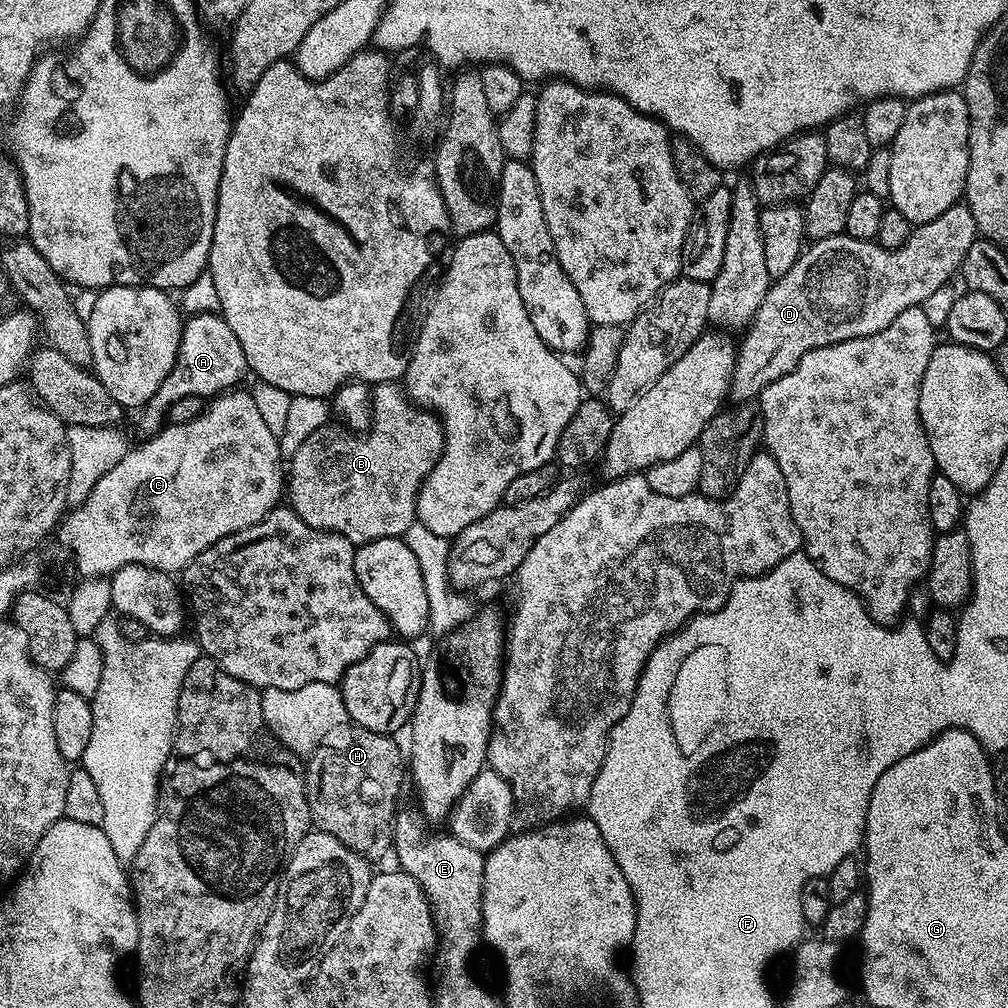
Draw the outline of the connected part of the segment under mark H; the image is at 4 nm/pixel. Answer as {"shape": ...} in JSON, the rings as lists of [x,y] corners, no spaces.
{"shape":[[[340,724],[307,757],[303,769],[304,793],[310,806],[312,824],[319,831],[330,834],[342,842],[350,850],[354,850],[365,860],[376,862],[379,856],[389,855],[393,847],[392,823],[396,821],[398,805],[396,799],[400,796],[400,787],[406,780],[406,756],[400,753],[392,736],[383,736],[374,730],[360,728],[357,724]]]}

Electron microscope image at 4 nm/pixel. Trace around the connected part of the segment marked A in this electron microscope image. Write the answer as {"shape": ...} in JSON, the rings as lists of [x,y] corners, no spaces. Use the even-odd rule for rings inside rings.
{"shape":[[[203,312],[197,316],[188,316],[183,321],[178,354],[166,382],[162,382],[162,386],[158,386],[158,390],[149,398],[147,404],[139,409],[138,416],[140,416],[140,428],[144,431],[143,435],[145,437],[155,436],[161,428],[165,427],[168,408],[174,406],[174,402],[178,402],[178,398],[190,398],[191,396],[215,398],[235,389],[239,385],[236,383],[243,376],[246,376],[247,372],[246,354],[242,354],[242,346],[238,346],[238,338],[234,338],[234,330],[230,330],[230,326],[225,322],[223,316],[214,312]]]}

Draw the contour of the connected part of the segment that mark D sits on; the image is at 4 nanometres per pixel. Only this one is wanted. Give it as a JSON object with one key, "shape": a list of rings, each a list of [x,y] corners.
{"shape":[[[967,203],[950,206],[946,214],[938,214],[929,224],[913,227],[912,237],[900,248],[884,248],[870,240],[850,238],[847,234],[822,238],[809,243],[800,253],[798,262],[790,266],[787,274],[773,280],[762,306],[748,325],[744,342],[740,342],[736,354],[736,365],[732,375],[730,396],[736,402],[752,402],[770,382],[790,374],[798,362],[810,350],[827,344],[846,342],[850,338],[862,338],[886,330],[902,310],[919,308],[934,294],[934,290],[945,287],[951,276],[960,271],[966,250],[978,239],[974,214],[970,214]]]}

